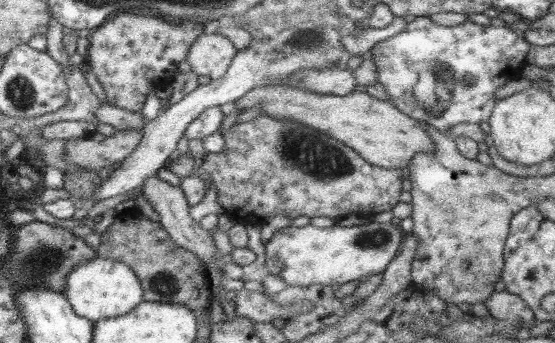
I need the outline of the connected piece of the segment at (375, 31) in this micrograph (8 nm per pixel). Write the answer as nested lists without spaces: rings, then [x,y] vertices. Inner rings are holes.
[[[400,16],[384,28],[372,28],[366,26],[360,33],[344,34],[342,36],[342,48],[348,52],[348,57],[364,58],[371,56],[372,47],[384,39],[394,36],[394,34],[404,30],[406,21]]]

